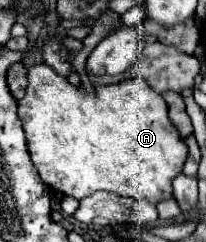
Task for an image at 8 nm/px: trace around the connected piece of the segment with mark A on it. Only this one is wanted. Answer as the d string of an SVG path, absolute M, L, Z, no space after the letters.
M45 64L29 68L29 86L25 98L19 102L19 120L23 122L27 150L41 180L65 196L77 200L91 192L105 190L119 196L129 196L139 202L157 204L173 198L171 182L183 172L183 164L189 156L185 138L171 124L167 116L165 100L155 94L145 80L133 78L119 84L111 84L87 94L83 88L75 88Z

